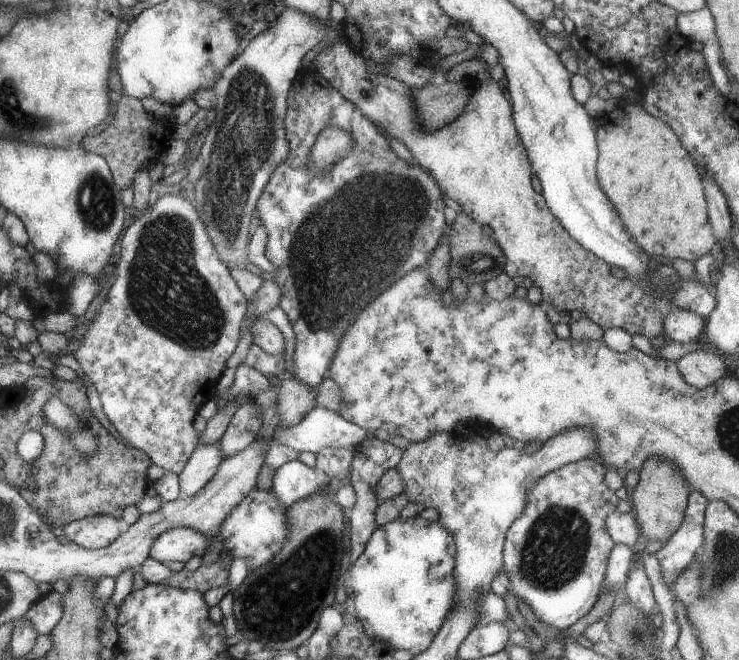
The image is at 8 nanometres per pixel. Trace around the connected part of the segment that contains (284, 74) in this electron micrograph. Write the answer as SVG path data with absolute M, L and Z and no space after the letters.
M285 9L272 28L262 32L246 46L240 56L230 62L209 88L200 88L193 94L199 108L214 109L217 114L209 126L208 134L202 144L204 164L203 174L194 186L196 198L192 204L200 221L205 225L207 236L210 238L220 261L230 270L251 268L248 259L252 212L258 200L268 185L272 172L288 155L289 143L285 132L285 115L289 91L294 85L296 76L305 67L303 57L316 47L323 39L335 42L342 38L342 33L326 28L307 15L295 9Z

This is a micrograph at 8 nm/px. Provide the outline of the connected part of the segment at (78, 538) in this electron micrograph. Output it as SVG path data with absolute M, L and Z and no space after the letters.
M95 515L67 523L62 529L69 541L88 549L100 549L123 534L118 521L111 515Z

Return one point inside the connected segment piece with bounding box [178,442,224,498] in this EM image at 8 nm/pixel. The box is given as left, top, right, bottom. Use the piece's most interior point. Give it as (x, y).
(202, 466)

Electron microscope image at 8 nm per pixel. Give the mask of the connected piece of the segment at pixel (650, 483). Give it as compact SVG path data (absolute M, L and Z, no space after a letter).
M650 458L645 461L639 472L640 482L629 499L636 510L635 518L641 541L642 543L667 542L683 523L692 488L669 461L662 461L661 458Z

